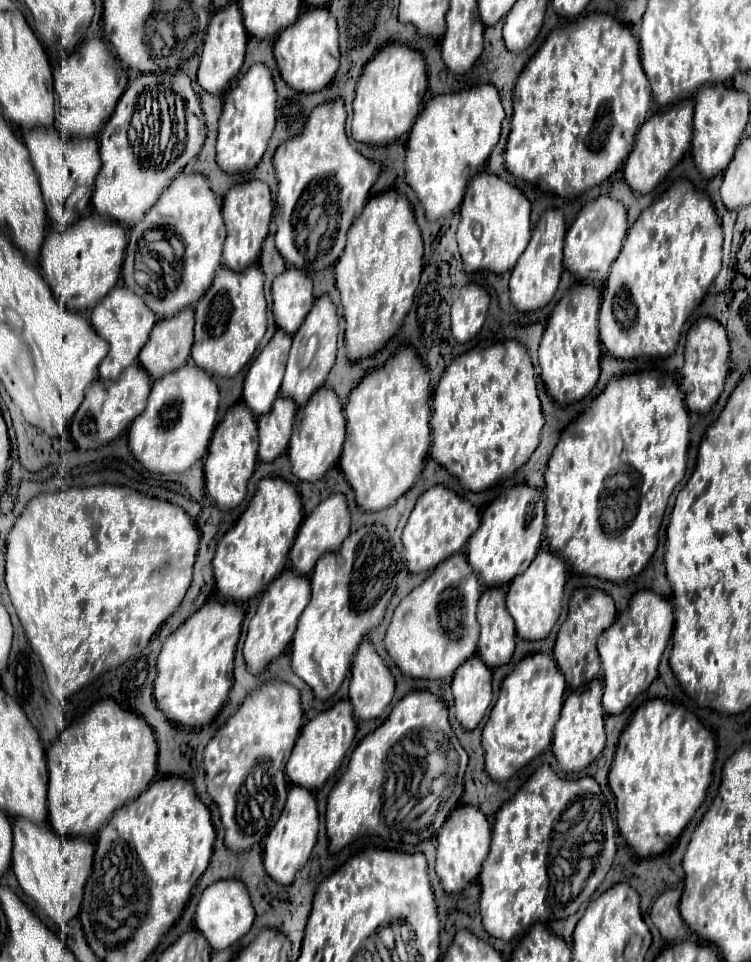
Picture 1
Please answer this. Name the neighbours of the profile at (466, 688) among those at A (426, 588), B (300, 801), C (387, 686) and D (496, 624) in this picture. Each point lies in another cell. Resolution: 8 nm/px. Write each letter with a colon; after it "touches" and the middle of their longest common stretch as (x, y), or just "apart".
A: touches (461, 665)
B: apart
C: apart
D: touches (483, 662)

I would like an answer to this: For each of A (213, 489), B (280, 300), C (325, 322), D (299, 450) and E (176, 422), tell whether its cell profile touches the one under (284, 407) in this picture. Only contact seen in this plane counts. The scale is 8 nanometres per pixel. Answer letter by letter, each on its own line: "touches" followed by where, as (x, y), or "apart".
A: touches (258, 440)
B: apart
C: touches (290, 399)
D: touches (292, 431)
E: apart

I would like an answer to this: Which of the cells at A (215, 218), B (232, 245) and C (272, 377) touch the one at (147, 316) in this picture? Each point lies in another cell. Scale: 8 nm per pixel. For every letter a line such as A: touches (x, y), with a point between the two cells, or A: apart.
A: touches (141, 299)
B: apart
C: apart

